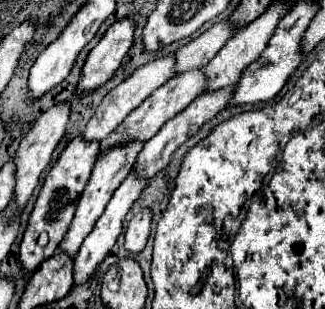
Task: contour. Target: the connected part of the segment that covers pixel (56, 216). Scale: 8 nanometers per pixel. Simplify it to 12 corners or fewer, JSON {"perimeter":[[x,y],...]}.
{"perimeter":[[78,135],[46,175],[18,259],[56,253],[100,153]]}

